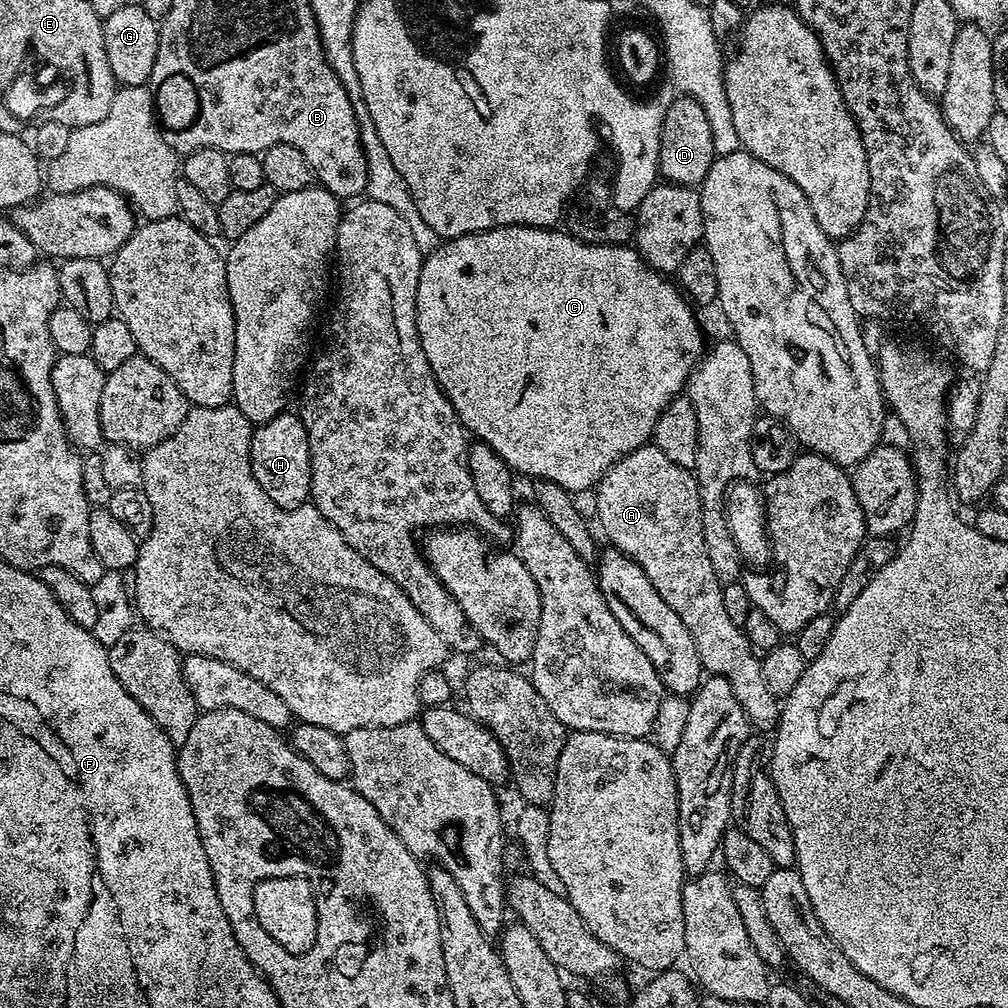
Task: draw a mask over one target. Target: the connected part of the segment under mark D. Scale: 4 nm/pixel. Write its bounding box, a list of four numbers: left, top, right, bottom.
[658,95,716,186]

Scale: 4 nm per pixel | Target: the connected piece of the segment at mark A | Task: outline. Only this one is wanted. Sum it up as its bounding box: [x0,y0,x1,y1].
[594,442,782,729]

